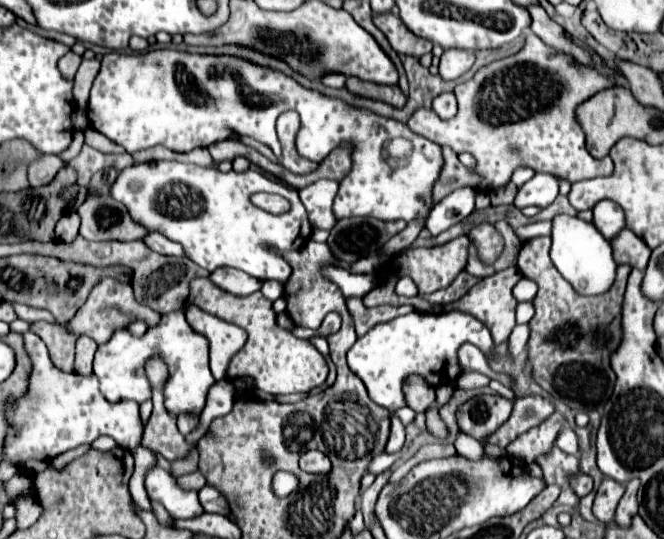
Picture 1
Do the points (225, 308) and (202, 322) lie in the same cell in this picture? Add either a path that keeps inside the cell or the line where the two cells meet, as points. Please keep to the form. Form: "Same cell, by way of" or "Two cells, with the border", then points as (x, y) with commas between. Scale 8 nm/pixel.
Two cells, with the border (187, 299), (189, 304), (197, 305), (205, 312), (216, 315), (216, 317), (220, 317), (220, 319), (244, 329), (247, 333), (246, 342)

